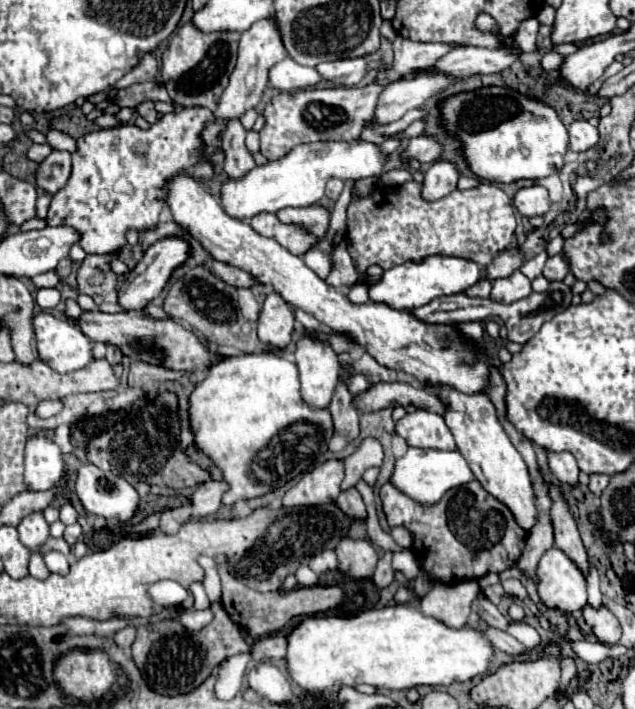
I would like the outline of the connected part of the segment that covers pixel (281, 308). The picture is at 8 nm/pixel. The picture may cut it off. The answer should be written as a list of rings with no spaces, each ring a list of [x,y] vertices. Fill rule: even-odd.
[[[272,291],[262,305],[262,313],[258,319],[258,337],[268,345],[286,347],[290,343],[292,331],[294,331],[294,311],[290,303],[282,299],[282,295]]]

